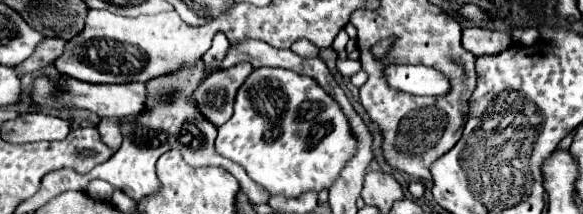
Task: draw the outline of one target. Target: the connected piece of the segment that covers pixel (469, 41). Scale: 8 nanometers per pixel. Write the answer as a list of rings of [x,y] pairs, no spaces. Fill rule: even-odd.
[[[479,26],[463,30],[463,48],[473,52],[475,56],[497,54],[497,52],[505,50],[511,42],[513,40],[511,40],[509,32],[497,32],[497,30],[479,28]]]

